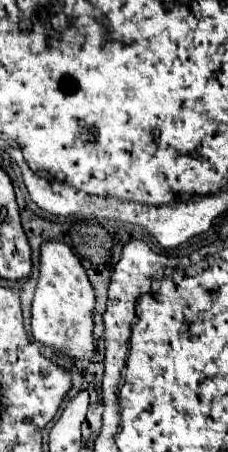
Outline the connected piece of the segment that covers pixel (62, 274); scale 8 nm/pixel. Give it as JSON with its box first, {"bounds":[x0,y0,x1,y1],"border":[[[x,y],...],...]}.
{"bounds":[32,240,96,360],"border":[[[44,240],[40,246],[40,276],[32,300],[32,336],[78,360],[90,360],[96,352],[94,340],[94,290],[72,248],[58,240]]]}

